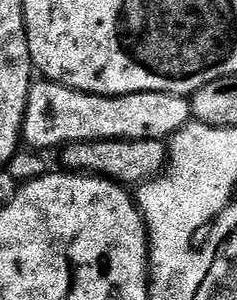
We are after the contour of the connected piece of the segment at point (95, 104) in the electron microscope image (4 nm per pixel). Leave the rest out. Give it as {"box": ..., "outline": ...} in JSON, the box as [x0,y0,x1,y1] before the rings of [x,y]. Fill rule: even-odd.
{"box":[23,79,192,151],"outline":[[[39,79],[32,84],[29,91],[23,140],[35,151],[58,150],[60,147],[72,145],[75,141],[153,139],[166,142],[177,131],[190,125],[192,120],[190,100],[182,93],[145,91],[120,97],[98,97],[58,85],[56,81]]]}

